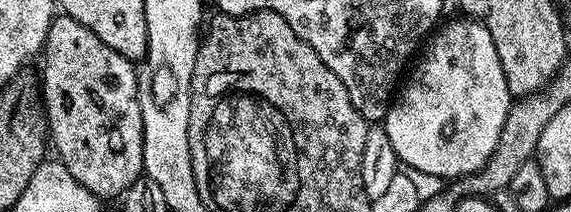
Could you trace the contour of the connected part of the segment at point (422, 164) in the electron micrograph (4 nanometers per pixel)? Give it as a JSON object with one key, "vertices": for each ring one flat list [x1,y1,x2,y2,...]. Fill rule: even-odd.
{"vertices":[[460,18,445,28,442,26,428,40,425,56,423,51,416,60,417,68,416,63,412,68,413,76,411,71,399,94,389,104,383,120,391,149,395,149,398,160,406,168,434,174,444,181,475,175,483,169,483,165,487,165,491,153,495,153,495,145,499,145,499,133,503,133,503,121,507,121,511,106,509,82,503,73,503,65,499,65,499,53,495,49,495,41,491,41,491,33,487,33,483,24,475,19]]}

